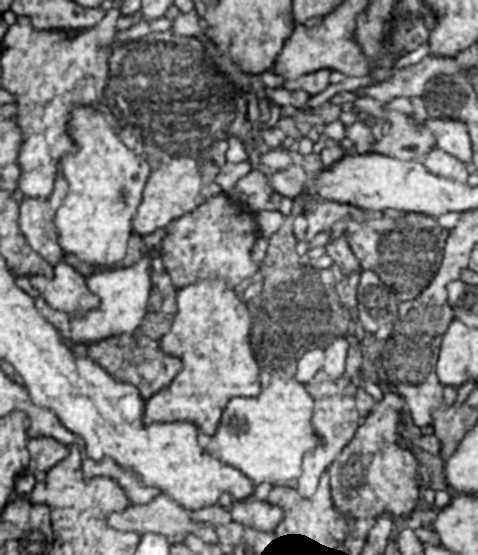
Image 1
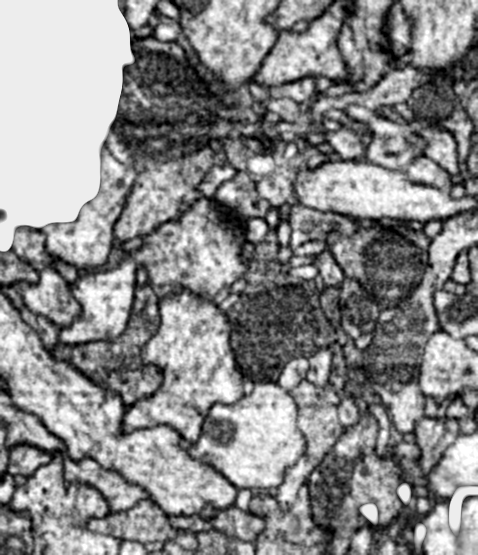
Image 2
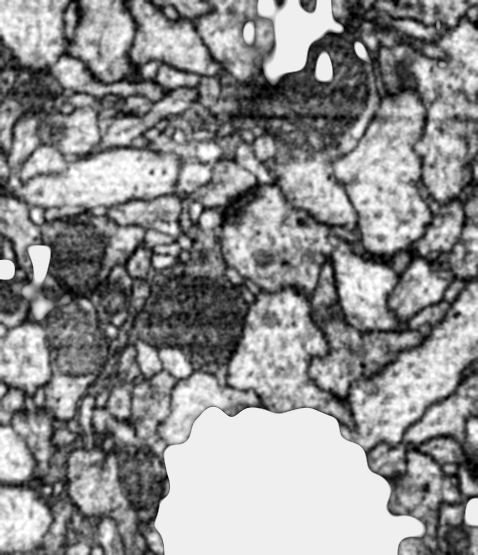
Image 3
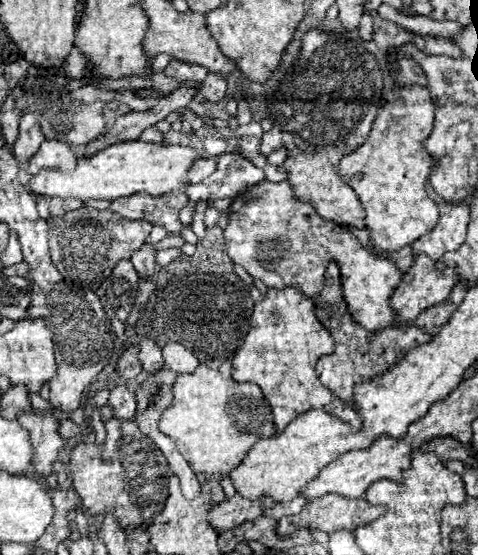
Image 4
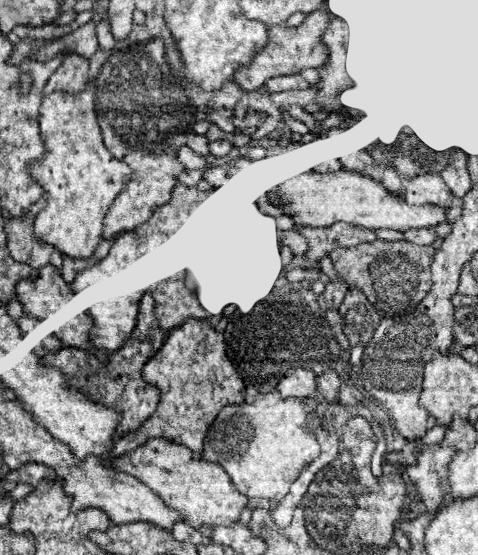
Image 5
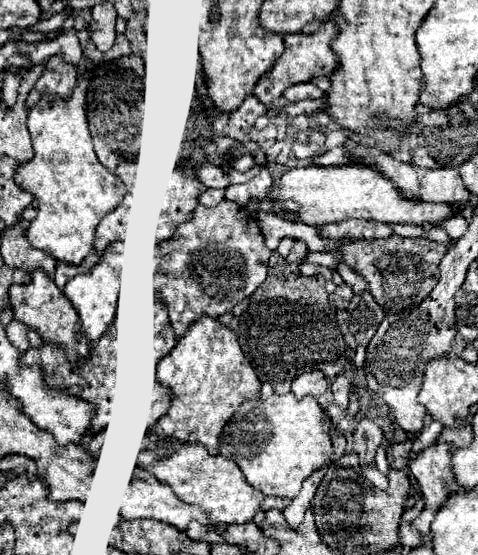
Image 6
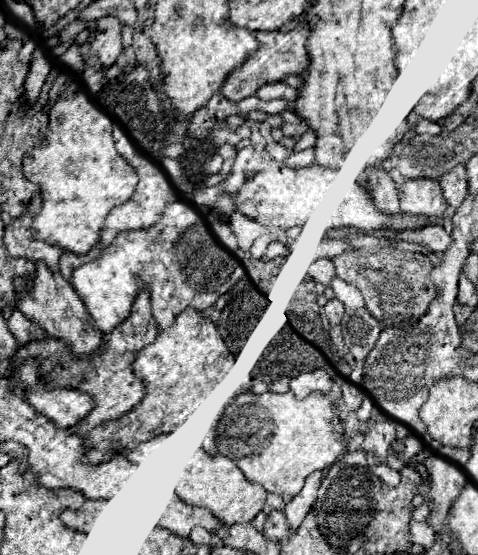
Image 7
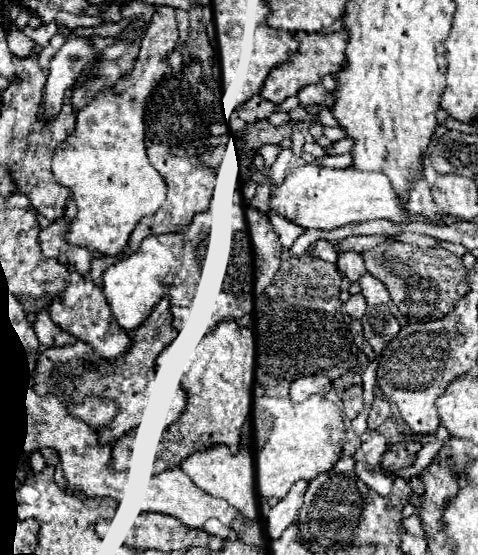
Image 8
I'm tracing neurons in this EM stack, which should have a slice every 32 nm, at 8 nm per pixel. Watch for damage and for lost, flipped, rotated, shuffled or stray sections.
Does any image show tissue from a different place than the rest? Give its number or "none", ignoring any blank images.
none

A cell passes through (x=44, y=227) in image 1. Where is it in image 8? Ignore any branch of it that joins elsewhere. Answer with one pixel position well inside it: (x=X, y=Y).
(x=54, y=246)

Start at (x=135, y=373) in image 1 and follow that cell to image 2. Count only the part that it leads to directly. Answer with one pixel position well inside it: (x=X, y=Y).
(x=118, y=365)

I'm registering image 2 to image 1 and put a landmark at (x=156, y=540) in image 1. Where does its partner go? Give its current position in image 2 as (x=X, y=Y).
(x=137, y=545)

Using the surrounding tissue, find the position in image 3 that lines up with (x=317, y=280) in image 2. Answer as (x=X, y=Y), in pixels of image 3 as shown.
(x=152, y=267)

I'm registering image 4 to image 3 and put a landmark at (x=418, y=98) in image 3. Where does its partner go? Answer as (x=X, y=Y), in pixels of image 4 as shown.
(x=426, y=95)

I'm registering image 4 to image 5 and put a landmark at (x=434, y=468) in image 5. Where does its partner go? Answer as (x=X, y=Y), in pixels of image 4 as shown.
(x=42, y=440)

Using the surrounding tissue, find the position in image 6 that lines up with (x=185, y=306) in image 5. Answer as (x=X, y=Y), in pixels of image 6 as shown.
(x=197, y=299)

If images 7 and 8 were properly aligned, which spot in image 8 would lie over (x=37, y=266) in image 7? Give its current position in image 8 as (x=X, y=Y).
(x=68, y=267)

